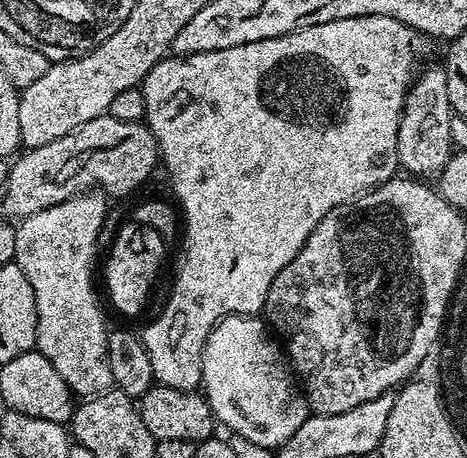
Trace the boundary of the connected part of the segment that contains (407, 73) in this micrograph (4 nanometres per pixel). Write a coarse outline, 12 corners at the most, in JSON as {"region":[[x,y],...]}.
{"region":[[344,18],[140,85],[184,217],[157,383],[202,383],[320,218],[395,179],[414,29]]}

